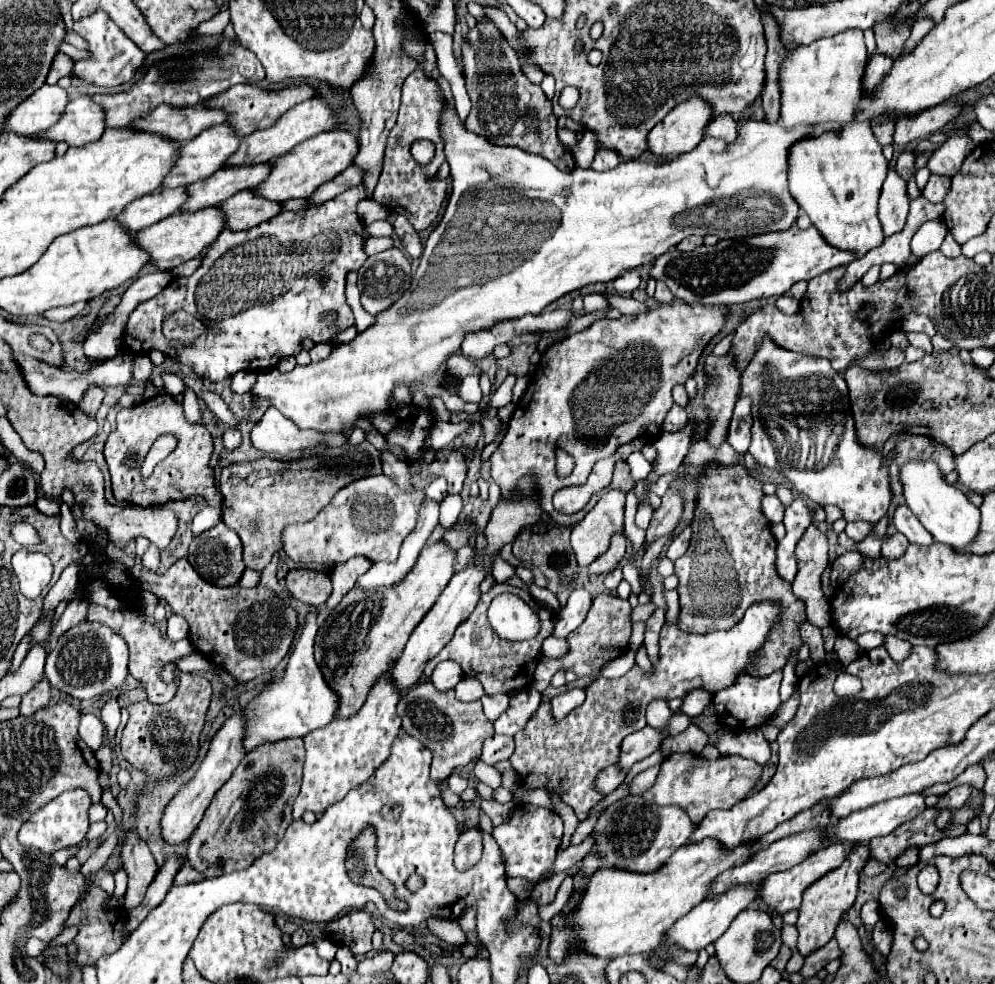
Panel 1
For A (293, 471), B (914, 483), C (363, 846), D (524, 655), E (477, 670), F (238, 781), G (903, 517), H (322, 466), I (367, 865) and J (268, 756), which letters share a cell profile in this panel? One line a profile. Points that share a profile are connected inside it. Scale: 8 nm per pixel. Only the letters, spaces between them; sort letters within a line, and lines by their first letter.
A H
B
C I
D E
F J
G

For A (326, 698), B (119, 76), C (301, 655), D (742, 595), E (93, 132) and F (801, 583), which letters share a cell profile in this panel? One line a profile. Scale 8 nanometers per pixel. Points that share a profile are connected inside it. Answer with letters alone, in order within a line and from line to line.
A C
B
D
E
F

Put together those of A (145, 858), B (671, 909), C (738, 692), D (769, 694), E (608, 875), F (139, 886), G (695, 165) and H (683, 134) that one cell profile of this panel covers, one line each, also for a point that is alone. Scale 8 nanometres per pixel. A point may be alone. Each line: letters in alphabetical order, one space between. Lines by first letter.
A F
B E
C D
G
H

